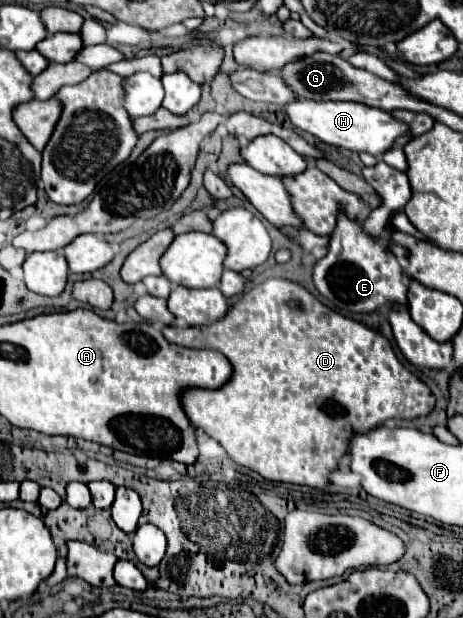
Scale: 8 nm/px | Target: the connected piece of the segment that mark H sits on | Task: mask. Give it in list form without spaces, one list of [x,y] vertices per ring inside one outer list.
[[[297,99],[295,103],[285,105],[285,113],[293,127],[315,135],[319,141],[335,147],[343,147],[349,151],[367,151],[371,155],[381,155],[391,149],[399,135],[407,133],[405,123],[391,119],[389,113],[367,107],[355,101],[313,101],[313,99]]]

